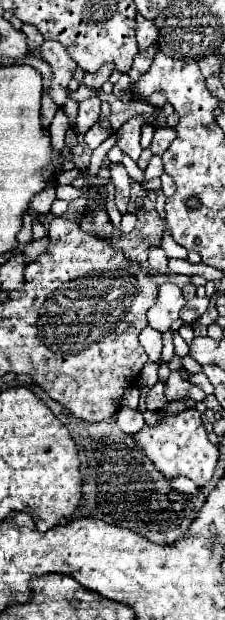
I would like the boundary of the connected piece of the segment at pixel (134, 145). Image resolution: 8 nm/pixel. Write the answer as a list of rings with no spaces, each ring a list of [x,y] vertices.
[[[142,115],[130,117],[120,129],[118,129],[118,147],[122,153],[130,155],[134,161],[138,161],[142,147],[140,147],[140,127],[144,125]]]

